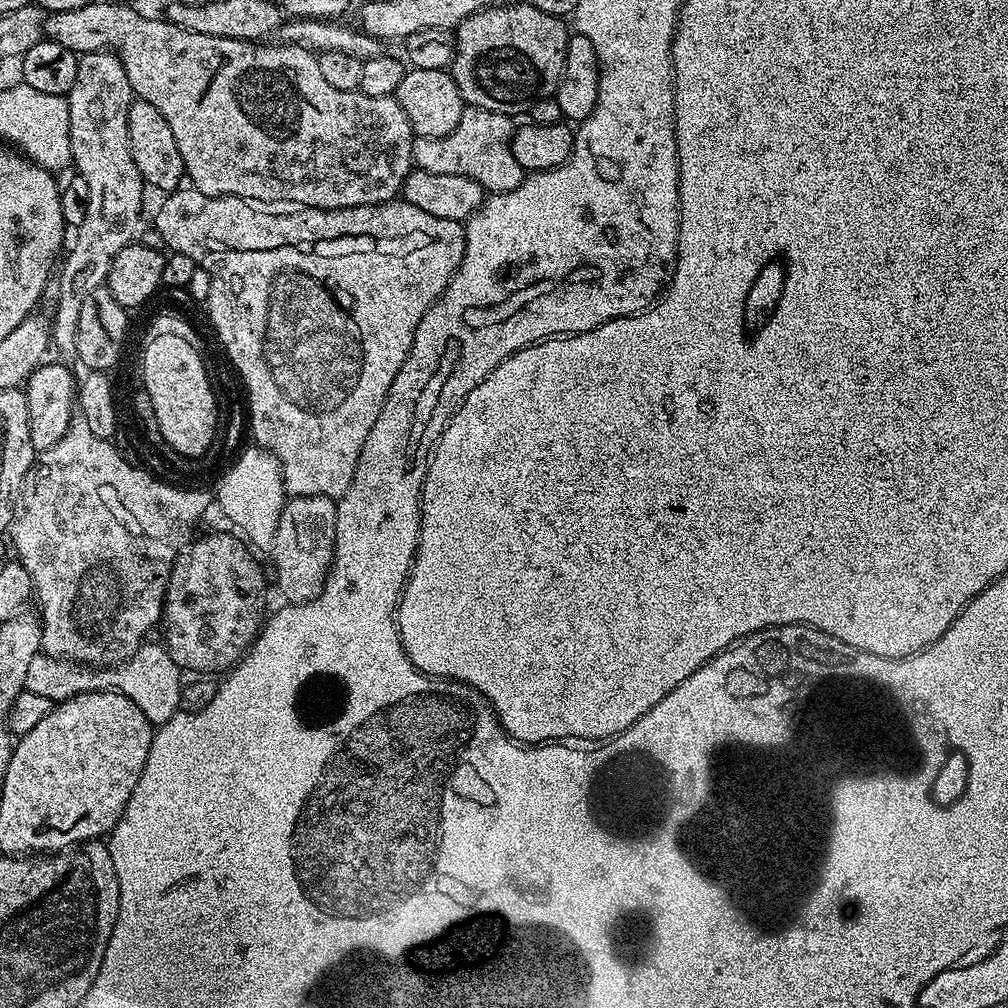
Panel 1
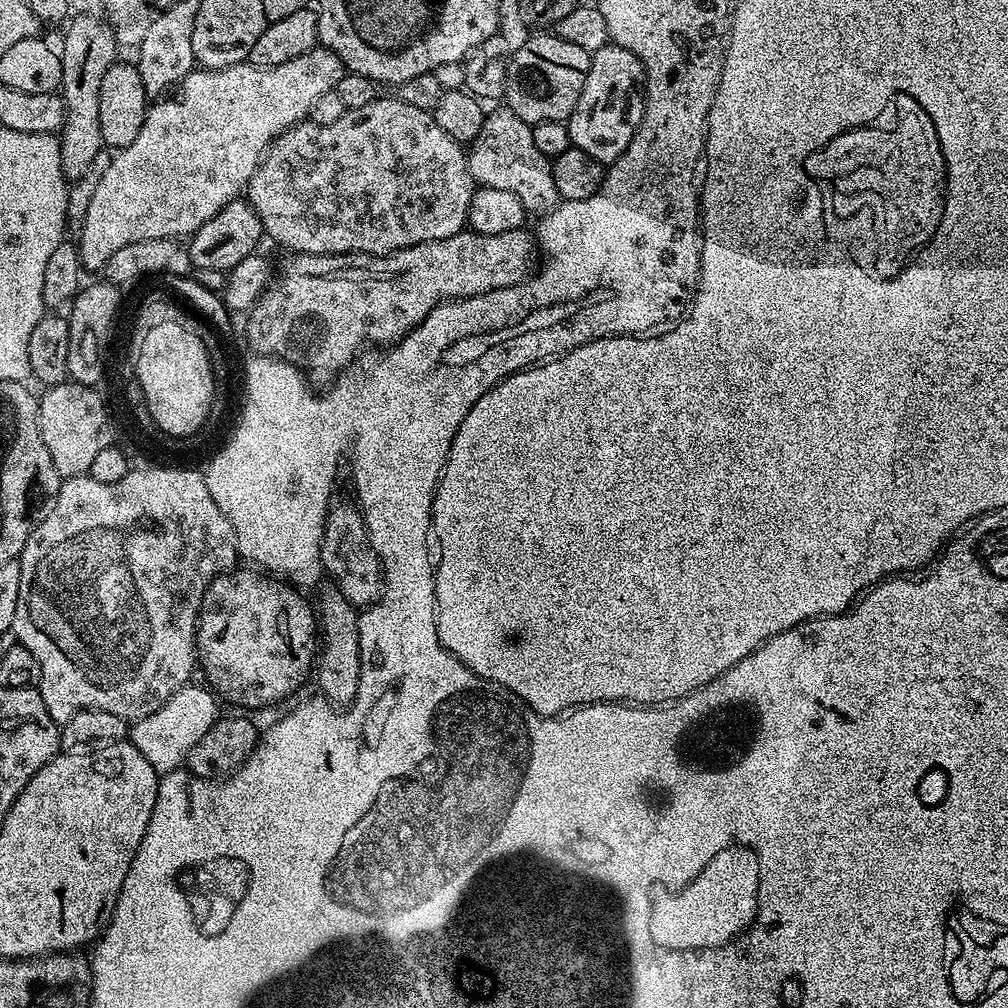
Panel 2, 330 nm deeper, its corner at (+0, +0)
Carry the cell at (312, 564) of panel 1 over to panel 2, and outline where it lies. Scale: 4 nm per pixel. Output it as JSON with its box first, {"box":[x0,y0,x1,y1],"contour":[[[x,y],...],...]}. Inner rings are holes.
{"box":[314,586,360,706],"contour":[[[335,586],[320,596],[318,608],[318,663],[314,680],[320,683],[323,699],[333,706],[347,706],[358,694],[360,681],[360,618],[355,604],[351,604]]]}

